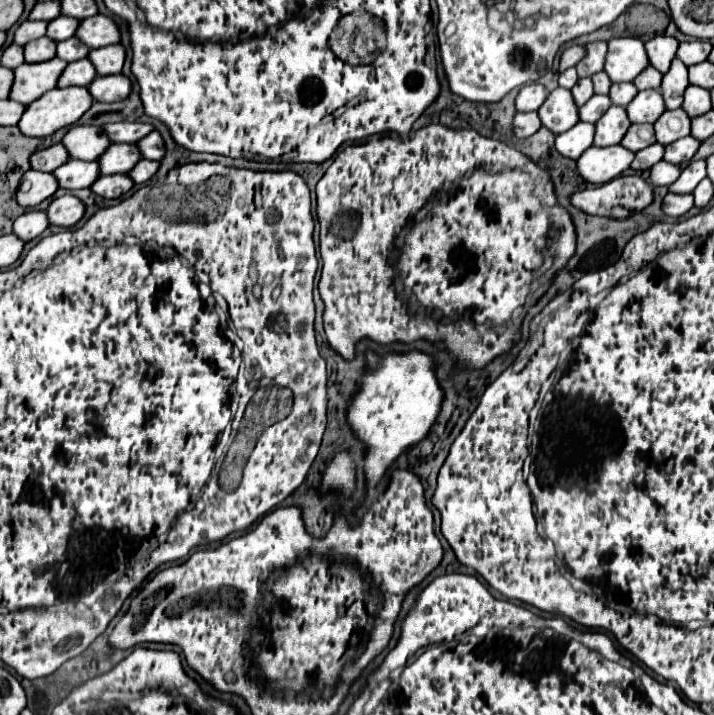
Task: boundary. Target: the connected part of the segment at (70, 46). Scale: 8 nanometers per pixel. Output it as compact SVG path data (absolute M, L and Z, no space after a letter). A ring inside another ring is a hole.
M69 38L69 40L63 40L57 44L57 56L67 60L67 62L75 62L75 60L81 60L85 58L87 54L91 52L89 46L85 46L79 38Z

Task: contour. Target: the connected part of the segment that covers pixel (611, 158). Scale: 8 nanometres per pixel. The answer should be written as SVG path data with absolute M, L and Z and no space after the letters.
M591 146L577 160L577 168L587 182L603 184L629 170L633 158L635 154L623 146L607 146L607 148Z

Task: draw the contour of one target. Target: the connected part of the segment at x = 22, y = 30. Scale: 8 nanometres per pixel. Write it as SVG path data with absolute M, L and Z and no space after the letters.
M25 20L25 22L17 28L17 32L15 32L15 42L21 44L21 46L25 46L27 42L45 36L45 32L47 32L47 24L45 24L45 22Z

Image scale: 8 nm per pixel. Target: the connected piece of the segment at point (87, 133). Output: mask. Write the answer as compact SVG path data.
M73 126L65 134L63 144L71 152L71 158L99 160L111 146L111 140L99 126Z

